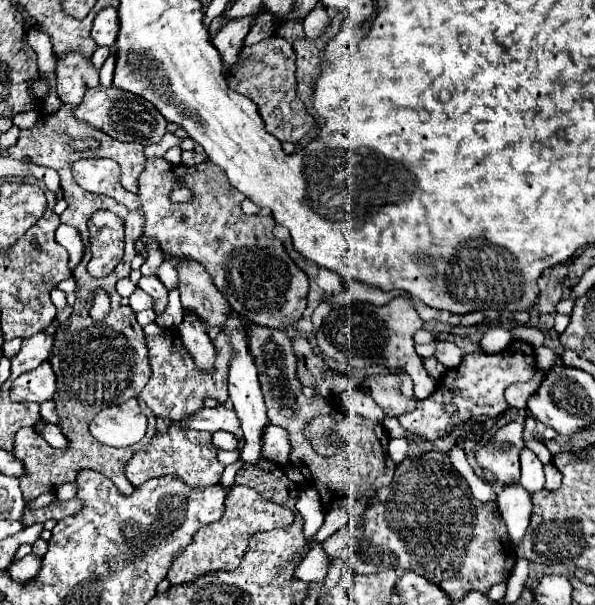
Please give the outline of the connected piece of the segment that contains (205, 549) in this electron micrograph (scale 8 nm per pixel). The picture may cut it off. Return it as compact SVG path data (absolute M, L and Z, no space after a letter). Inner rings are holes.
M234 485L225 499L224 515L218 523L210 523L196 531L192 543L184 549L182 555L176 557L168 571L168 579L174 585L196 581L196 577L214 573L214 571L232 571L242 563L242 557L248 547L248 539L256 531L268 531L276 527L288 527L294 523L294 515L290 509L264 499L258 491L246 486Z

